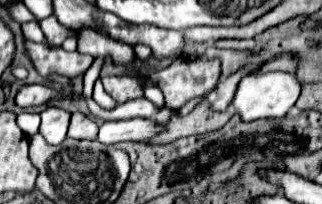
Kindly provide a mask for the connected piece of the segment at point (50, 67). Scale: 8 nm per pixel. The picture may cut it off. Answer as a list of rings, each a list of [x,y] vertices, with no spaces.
[[[27,41],[27,53],[43,77],[47,77],[53,71],[61,73],[65,77],[77,77],[77,75],[85,73],[93,63],[93,57],[89,57],[89,55],[81,55],[77,51],[67,53],[61,47],[49,49],[45,45],[31,43],[31,41]]]

